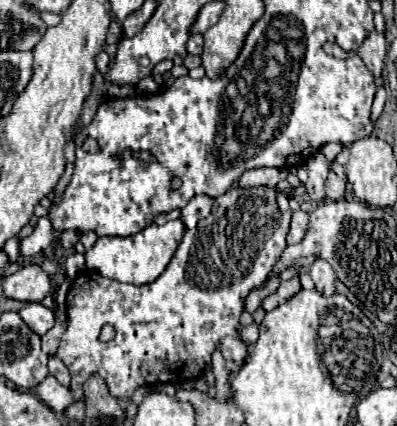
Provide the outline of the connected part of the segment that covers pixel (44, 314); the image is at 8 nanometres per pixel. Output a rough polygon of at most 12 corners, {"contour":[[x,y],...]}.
{"contour":[[28,303],[18,311],[38,335],[56,323],[54,313],[42,303]]}

